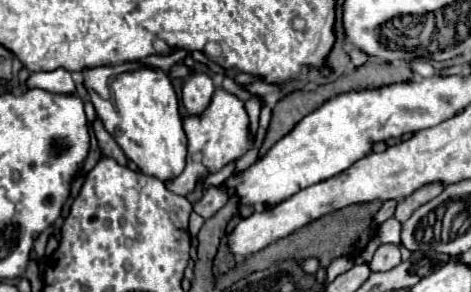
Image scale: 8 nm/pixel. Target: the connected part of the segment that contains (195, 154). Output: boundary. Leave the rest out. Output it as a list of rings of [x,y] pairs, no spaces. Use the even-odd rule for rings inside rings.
[[[216,89],[210,107],[202,115],[188,115],[184,119],[184,131],[188,135],[188,163],[186,163],[186,169],[182,171],[180,177],[166,183],[166,187],[170,191],[174,191],[178,195],[184,195],[184,197],[194,191],[194,185],[200,177],[208,177],[210,173],[220,171],[224,165],[228,165],[232,161],[238,161],[246,151],[250,151],[254,147],[254,137],[250,133],[244,103],[236,95],[232,95],[224,89]]]

